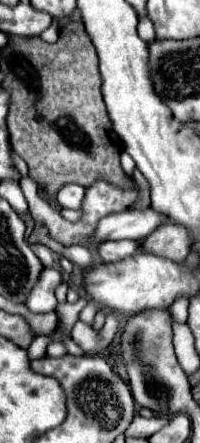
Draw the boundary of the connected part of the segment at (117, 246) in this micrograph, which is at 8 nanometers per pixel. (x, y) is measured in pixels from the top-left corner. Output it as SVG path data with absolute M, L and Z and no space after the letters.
M104 241L96 253L104 263L110 263L126 259L136 251L138 251L138 241Z

